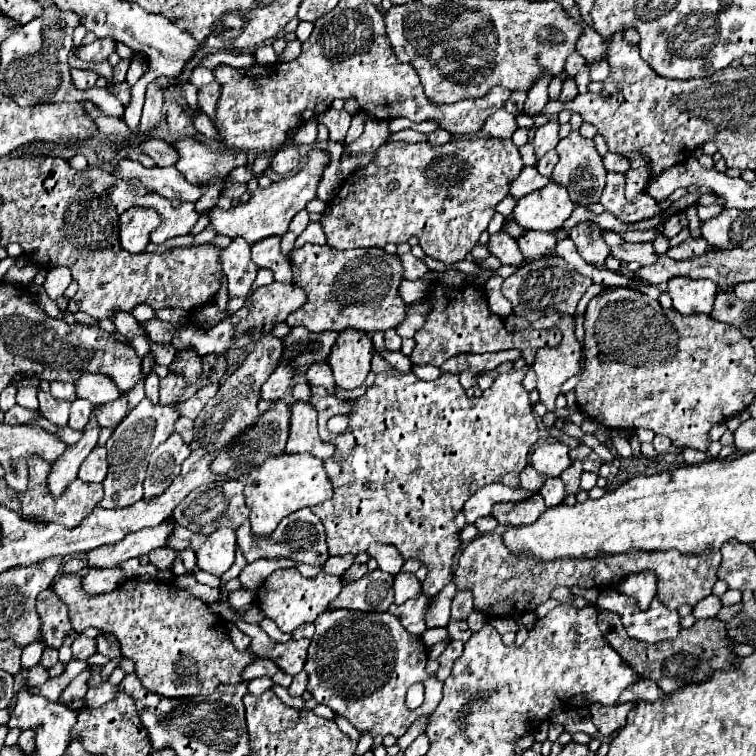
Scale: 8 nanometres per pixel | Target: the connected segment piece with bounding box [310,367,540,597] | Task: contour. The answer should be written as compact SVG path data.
M528 367L524 369L512 369L508 373L502 373L496 377L496 381L492 383L490 389L486 389L480 397L468 397L466 395L466 389L460 385L458 381L458 375L454 373L442 373L436 381L420 381L414 373L400 373L396 369L390 369L388 373L382 373L382 375L376 375L372 387L368 387L366 395L356 399L354 405L346 403L346 401L338 401L334 395L330 395L324 387L312 387L312 395L310 395L310 403L316 407L318 411L318 423L326 423L330 417L334 415L348 415L350 423L348 427L338 433L338 435L332 435L330 441L334 447L336 447L336 455L332 455L328 461L324 461L324 469L328 473L328 477L332 479L332 485L334 485L334 497L326 503L320 503L316 507L312 507L312 511L320 517L324 529L326 529L326 541L328 541L328 549L330 549L330 555L346 555L346 553L364 553L366 547L370 543L390 543L394 545L404 559L418 559L422 561L426 567L428 567L428 577L424 581L424 593L434 597L438 591L442 591L450 579L452 579L452 573L454 573L454 557L460 553L460 529L456 527L454 523L454 517L458 515L458 511L462 511L464 503L470 499L470 495L474 495L480 487L484 485L490 485L490 483L504 483L508 487L520 487L518 483L518 475L520 471L524 471L524 467L528 465L528 455L532 453L540 433L538 433L538 423L536 423L536 417L532 415L532 403L530 403L530 397L528 393L524 391L522 387L522 379L526 375Z

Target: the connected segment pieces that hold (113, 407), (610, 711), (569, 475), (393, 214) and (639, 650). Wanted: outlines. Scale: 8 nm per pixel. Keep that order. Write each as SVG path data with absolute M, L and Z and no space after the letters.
M120 397L112 403L106 403L106 405L100 405L98 411L96 411L96 419L102 427L108 427L108 429L114 429L124 417L128 415L128 399L126 397Z
M592 703L590 705L590 715L592 715L592 723L596 725L600 735L612 735L614 731L622 729L626 723L626 715L628 711L634 707L636 703L624 703L624 705L612 705L612 707L604 707L600 703Z
M572 463L572 467L568 467L568 471L562 477L564 485L566 485L566 495L574 495L576 489L580 487L580 475L582 475L582 463Z
M478 137L478 139L452 139L450 143L446 145L430 145L426 141L422 143L390 143L390 145L382 145L378 151L376 151L376 161L372 161L370 165L354 171L352 175L348 175L342 183L342 189L340 193L326 205L326 215L322 219L322 227L326 231L326 237L328 237L328 245L330 247L336 247L336 249L354 249L354 247L384 247L388 243L404 243L408 241L410 237L418 237L420 241L420 247L424 249L424 253L436 261L442 261L446 265L450 263L458 263L466 257L466 253L478 245L478 237L480 233L488 227L488 221L492 219L492 215L496 213L496 205L508 195L508 187L510 187L510 181L520 173L522 169L522 159L520 159L520 153L518 153L518 147L512 143L512 139L494 139L494 137Z
M602 611L598 615L598 627L606 641L610 643L612 649L628 663L642 679L652 679L664 693L672 693L688 683L700 683L710 677L712 671L722 671L722 669L734 669L732 659L734 653L730 651L732 639L726 635L726 625L716 619L698 619L690 629L680 629L680 635L672 641L664 643L642 643L636 639L630 639L628 633L624 631L624 625L620 621L620 615Z

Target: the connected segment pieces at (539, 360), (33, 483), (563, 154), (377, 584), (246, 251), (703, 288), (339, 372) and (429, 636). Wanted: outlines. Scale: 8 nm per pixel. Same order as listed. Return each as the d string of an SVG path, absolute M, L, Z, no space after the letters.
M558 313L546 315L546 317L542 317L542 319L534 321L534 323L530 323L530 327L534 327L534 329L558 327L558 329L564 333L564 337L558 347L539 349L538 355L536 355L536 361L534 361L534 365L532 365L534 371L536 371L536 375L538 375L540 401L542 401L542 405L546 405L548 411L554 411L554 409L556 409L556 407L554 407L554 399L558 397L560 387L562 387L570 377L574 377L574 375L580 371L580 359L582 359L580 349L582 349L582 345L578 343L578 339L576 339L576 335L574 335L574 325L576 325L576 323L574 323L574 317L570 317L570 315L558 315Z
M30 453L26 457L26 463L28 463L28 487L18 497L20 499L20 517L22 519L34 521L34 523L54 521L54 523L60 523L60 525L66 525L66 527L76 527L76 525L82 523L82 519L104 497L104 489L102 489L100 483L86 483L86 481L80 481L80 479L72 481L60 497L54 497L54 495L50 495L50 489L48 489L48 473L50 473L52 463L44 461L40 455L34 455L34 453Z
M570 133L566 139L562 139L556 145L556 151L560 153L560 161L552 173L552 179L560 185L566 185L570 199L598 199L606 185L606 169L602 165L602 157L598 155L594 141L584 139L580 133Z
M380 569L368 571L362 579L356 579L342 587L340 595L330 603L330 609L358 609L358 611L388 611L388 607L394 603L394 589L392 589L394 577L390 573L384 573Z
M234 239L224 251L220 251L220 265L228 277L230 299L246 295L258 273L258 267L252 261L251 246L244 239Z
M672 277L668 281L668 295L672 297L674 309L680 315L692 315L692 313L710 313L714 295L716 295L716 283L710 279L690 279L690 277Z
M344 329L328 355L328 363L334 371L336 385L342 389L360 387L370 373L370 361L374 345L368 333L358 329Z
M438 627L438 629L428 629L424 635L422 635L422 641L430 647L430 645L434 645L434 643L438 643L438 641L444 641L444 639L448 639L448 635L446 635L446 629L444 627Z

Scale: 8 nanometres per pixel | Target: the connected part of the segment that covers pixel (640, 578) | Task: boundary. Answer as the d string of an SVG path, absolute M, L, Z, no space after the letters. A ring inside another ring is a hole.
M640 571L624 577L616 589L628 597L638 599L640 609L648 609L650 601L656 597L656 575L652 571Z

